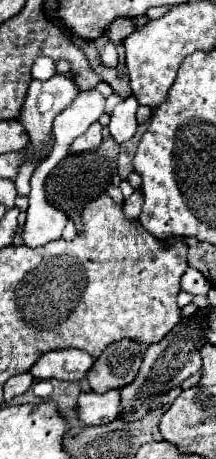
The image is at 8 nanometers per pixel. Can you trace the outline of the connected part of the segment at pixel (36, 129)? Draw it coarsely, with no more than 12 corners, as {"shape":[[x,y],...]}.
{"shape":[[55,74],[31,80],[21,116],[33,148],[53,144],[53,118],[77,84]]}

